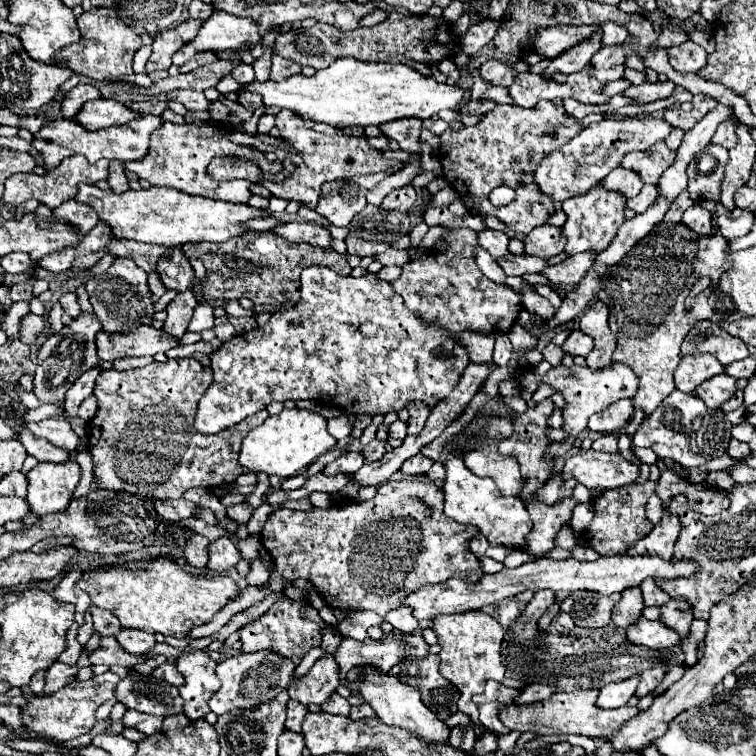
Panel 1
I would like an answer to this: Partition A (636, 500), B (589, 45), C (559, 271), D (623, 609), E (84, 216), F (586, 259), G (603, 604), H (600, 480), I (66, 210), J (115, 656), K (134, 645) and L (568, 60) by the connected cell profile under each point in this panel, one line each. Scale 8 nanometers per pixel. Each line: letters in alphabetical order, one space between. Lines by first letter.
A
B L
C F
D
E I
G
H
J
K

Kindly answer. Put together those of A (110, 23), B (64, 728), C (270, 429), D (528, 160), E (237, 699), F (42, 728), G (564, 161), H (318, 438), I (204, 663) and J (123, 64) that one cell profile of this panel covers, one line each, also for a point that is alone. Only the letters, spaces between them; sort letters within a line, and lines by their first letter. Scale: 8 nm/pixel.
A J
B F
C H
D
E
G
I

